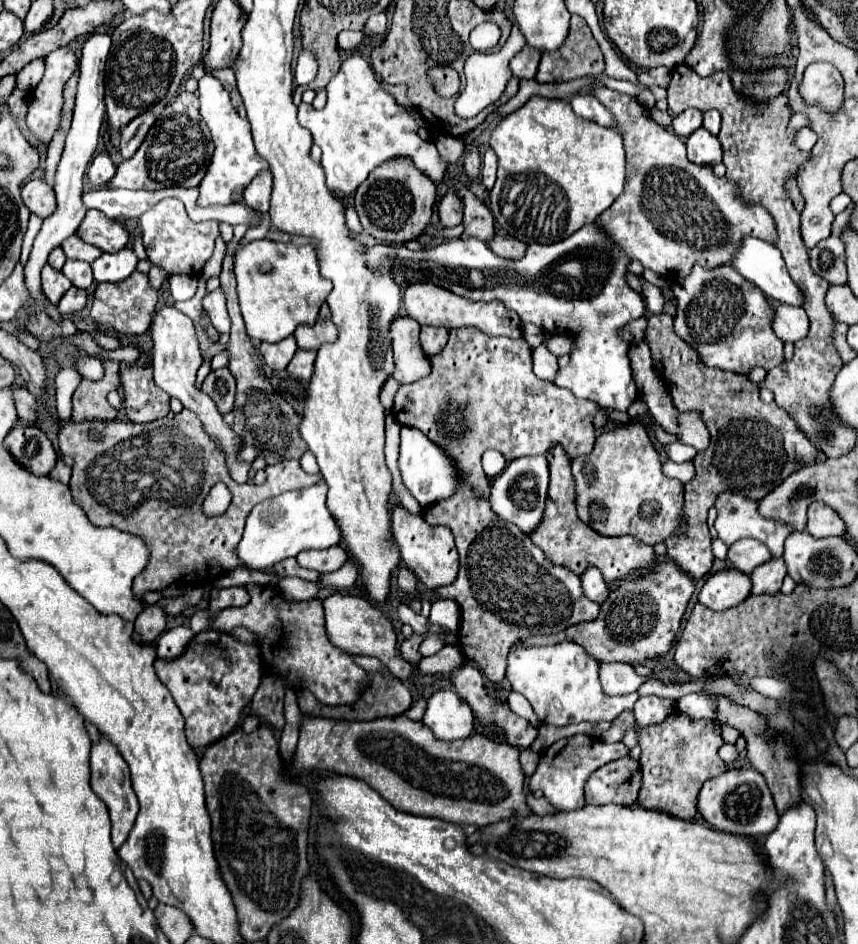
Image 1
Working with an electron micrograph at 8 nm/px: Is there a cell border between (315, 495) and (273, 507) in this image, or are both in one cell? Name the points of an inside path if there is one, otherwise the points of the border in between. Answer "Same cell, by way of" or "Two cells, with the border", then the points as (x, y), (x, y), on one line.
Same cell, by way of (311, 499)

